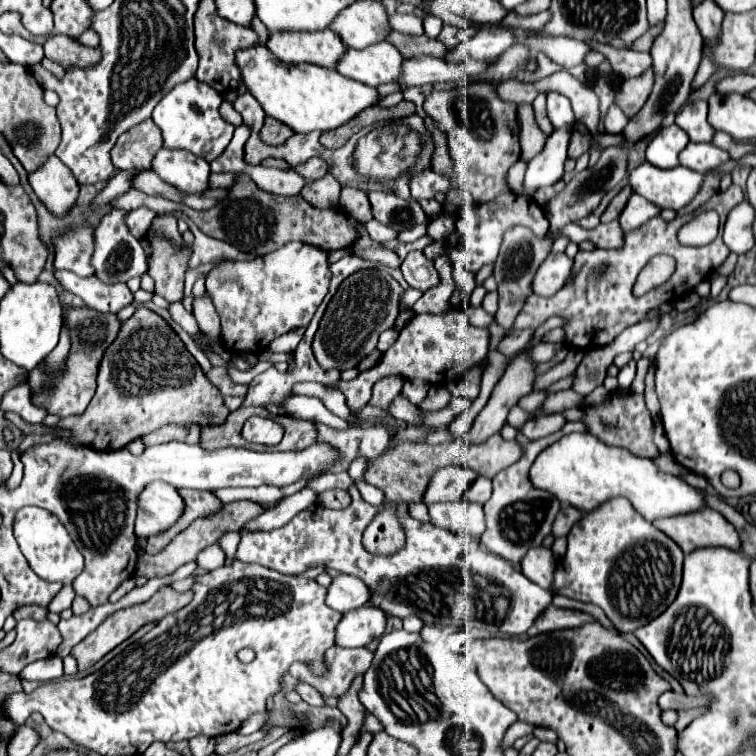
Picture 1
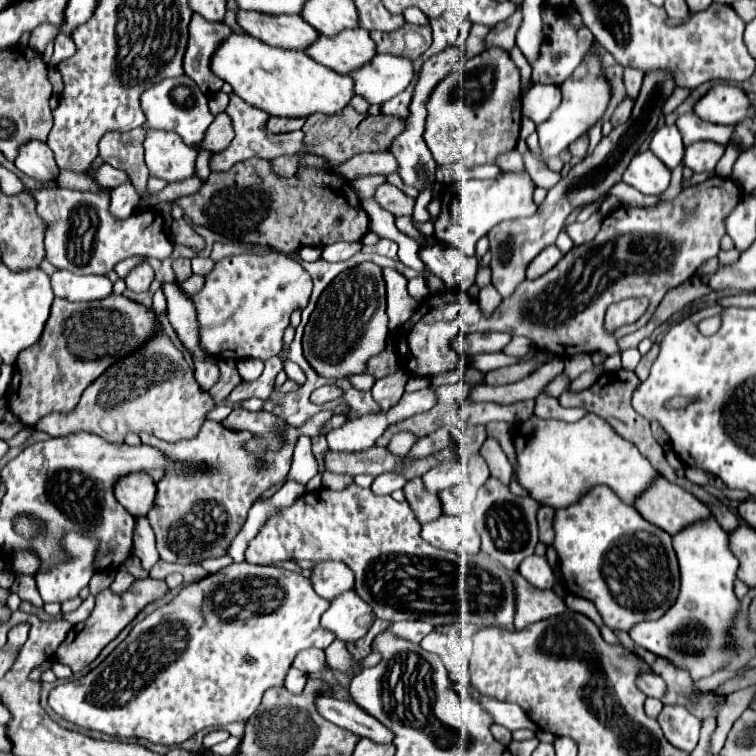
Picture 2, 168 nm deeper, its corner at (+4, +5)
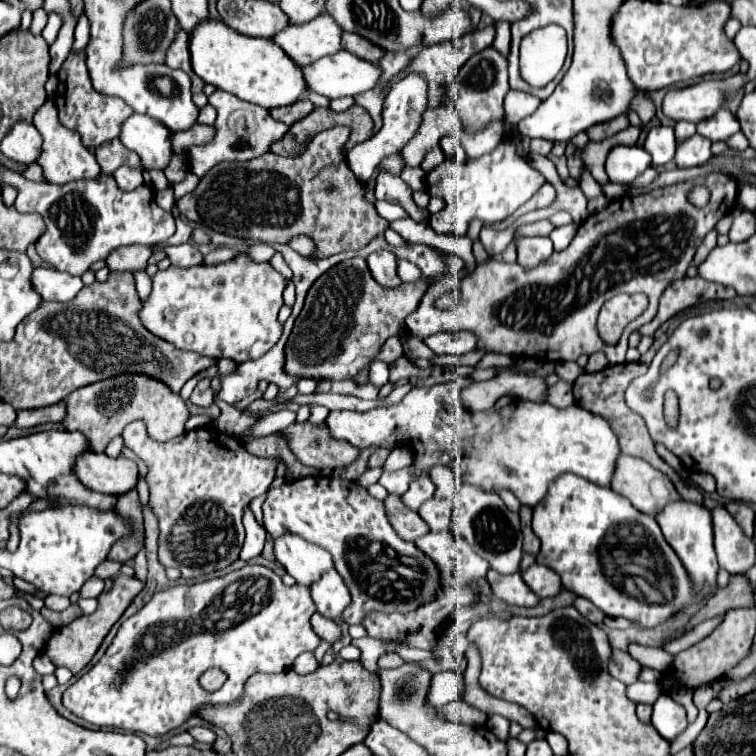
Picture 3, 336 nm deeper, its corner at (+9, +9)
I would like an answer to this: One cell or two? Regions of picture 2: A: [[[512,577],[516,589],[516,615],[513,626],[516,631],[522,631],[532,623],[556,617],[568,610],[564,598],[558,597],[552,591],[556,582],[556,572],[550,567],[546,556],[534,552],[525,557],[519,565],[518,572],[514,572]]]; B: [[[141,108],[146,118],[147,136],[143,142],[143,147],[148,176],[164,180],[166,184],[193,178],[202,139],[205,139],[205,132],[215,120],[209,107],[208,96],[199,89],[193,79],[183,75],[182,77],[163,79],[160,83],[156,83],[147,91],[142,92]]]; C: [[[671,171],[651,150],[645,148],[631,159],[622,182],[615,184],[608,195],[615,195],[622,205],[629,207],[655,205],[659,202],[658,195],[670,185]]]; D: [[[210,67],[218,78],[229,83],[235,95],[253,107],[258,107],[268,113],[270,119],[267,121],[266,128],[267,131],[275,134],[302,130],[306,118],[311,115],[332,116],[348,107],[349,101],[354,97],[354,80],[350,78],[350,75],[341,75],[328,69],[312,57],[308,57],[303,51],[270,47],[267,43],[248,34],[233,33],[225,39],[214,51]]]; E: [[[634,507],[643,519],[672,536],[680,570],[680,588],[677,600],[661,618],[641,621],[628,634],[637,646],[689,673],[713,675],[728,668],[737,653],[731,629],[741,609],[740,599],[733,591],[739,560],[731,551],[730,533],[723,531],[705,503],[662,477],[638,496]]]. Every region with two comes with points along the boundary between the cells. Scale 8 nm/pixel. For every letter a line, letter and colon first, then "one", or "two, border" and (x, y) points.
A: two, border (517, 572), (538, 588), (552, 589)
B: two, border (147, 128), (173, 130), (189, 146), (193, 146), (197, 150)
C: two, border (622, 182), (626, 182), (641, 193), (657, 196)
D: two, border (270, 116), (303, 116), (305, 118)
E: two, border (712, 518), (694, 522), (672, 536)

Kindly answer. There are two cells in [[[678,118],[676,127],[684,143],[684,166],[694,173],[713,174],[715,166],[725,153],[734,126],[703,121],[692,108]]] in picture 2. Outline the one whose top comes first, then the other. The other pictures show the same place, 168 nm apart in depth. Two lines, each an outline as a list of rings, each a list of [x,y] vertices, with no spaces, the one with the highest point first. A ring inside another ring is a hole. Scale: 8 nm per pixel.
[[[692,108],[678,118],[676,127],[681,133],[684,146],[703,140],[727,146],[734,131],[734,126],[716,125],[703,121]]]
[[[709,140],[697,141],[684,146],[682,161],[685,163],[684,166],[692,169],[694,173],[713,174],[725,150],[726,146],[720,143],[709,142]]]

